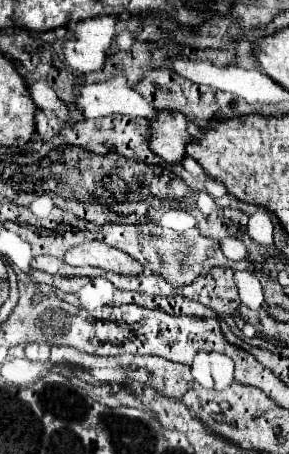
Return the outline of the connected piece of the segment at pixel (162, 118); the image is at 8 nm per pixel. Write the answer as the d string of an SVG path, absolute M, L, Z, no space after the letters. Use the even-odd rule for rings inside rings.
M157 111L149 121L149 149L167 163L177 163L185 155L185 145L193 141L187 131L187 119L177 111Z

